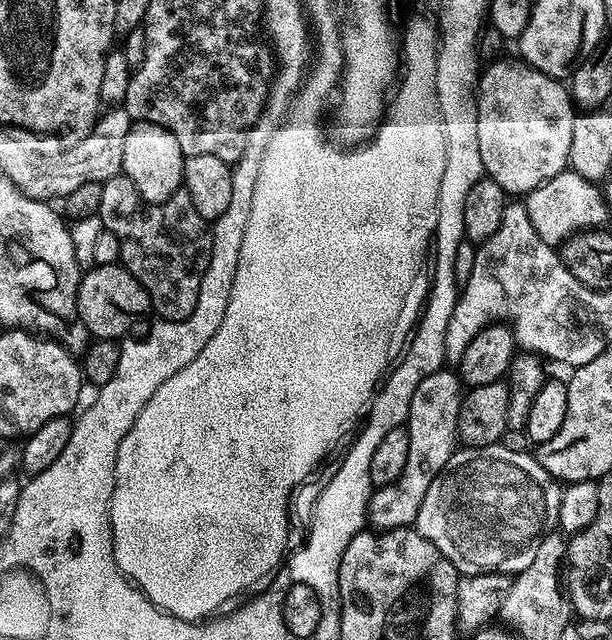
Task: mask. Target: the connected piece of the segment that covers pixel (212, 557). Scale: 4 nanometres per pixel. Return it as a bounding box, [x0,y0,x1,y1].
[109,17,447,623]

